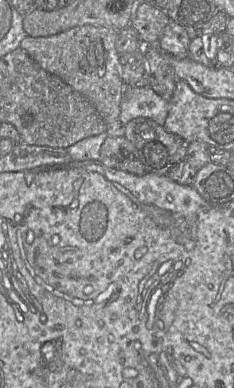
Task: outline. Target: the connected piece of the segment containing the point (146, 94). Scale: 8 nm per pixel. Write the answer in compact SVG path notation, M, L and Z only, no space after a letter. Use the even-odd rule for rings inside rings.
M149 86L130 87L123 90L119 120L125 126L130 120L149 118L163 127L168 115L168 101Z

